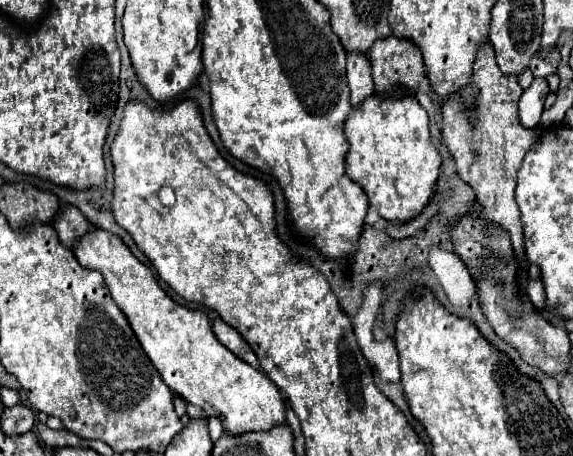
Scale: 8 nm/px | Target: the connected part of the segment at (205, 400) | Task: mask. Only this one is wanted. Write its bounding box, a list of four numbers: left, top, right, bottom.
[74,226,286,436]

